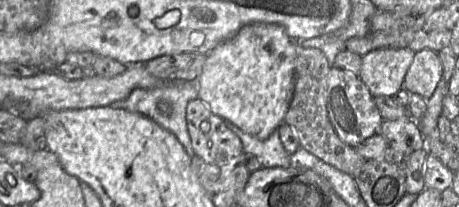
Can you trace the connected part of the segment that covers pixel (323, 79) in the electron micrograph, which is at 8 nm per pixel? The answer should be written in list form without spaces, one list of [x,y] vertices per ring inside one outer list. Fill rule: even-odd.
[[[296,42],[295,73],[296,84],[293,97],[283,123],[290,125],[298,136],[300,147],[315,155],[325,163],[353,177],[358,176],[367,161],[355,148],[347,145],[338,137],[328,115],[326,88],[327,76],[331,66],[326,56],[314,48],[303,48]]]

